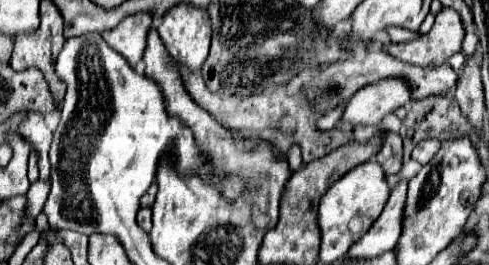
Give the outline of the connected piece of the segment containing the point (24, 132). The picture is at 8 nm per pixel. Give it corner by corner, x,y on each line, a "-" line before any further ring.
29,112
19,126
19,134
39,150
39,180
49,180
49,172
51,172
49,148
51,148
53,131
47,127
44,115
38,112

